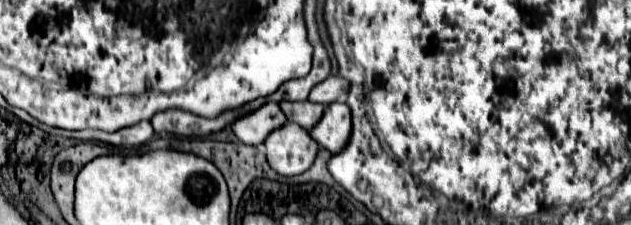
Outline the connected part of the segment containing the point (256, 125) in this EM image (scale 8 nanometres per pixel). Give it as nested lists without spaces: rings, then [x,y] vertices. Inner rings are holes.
[[[266,102],[264,106],[260,106],[258,110],[236,118],[232,122],[232,132],[234,136],[248,144],[248,146],[260,146],[266,138],[266,134],[270,134],[274,128],[282,126],[286,122],[284,114],[280,114],[280,108],[276,102]]]

